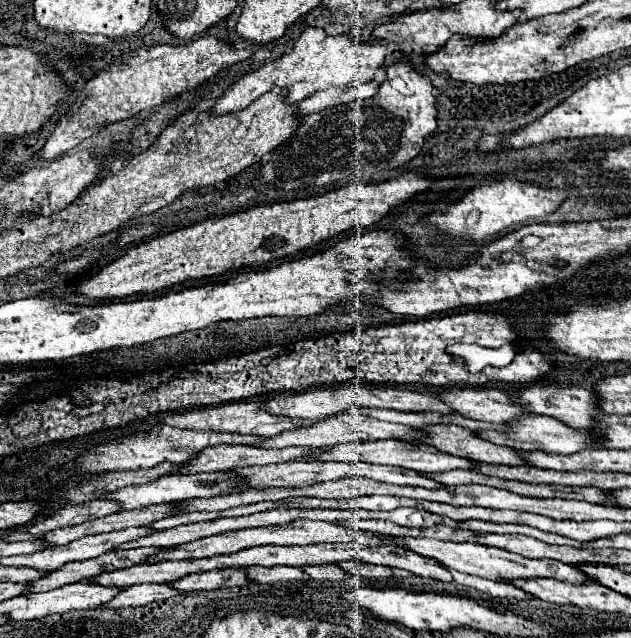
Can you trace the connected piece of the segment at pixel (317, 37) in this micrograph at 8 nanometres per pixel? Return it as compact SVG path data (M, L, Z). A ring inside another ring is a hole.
M306 26L300 34L300 38L294 42L294 46L284 52L280 58L260 66L258 70L242 76L236 80L216 102L212 108L212 114L226 114L234 110L246 108L250 102L254 102L258 96L270 92L274 86L286 88L290 104L298 104L300 100L312 96L318 90L326 90L330 86L342 86L342 84L364 84L374 78L374 72L384 64L386 48L378 44L366 44L360 42L354 34L342 34L342 36L328 36L324 30Z

